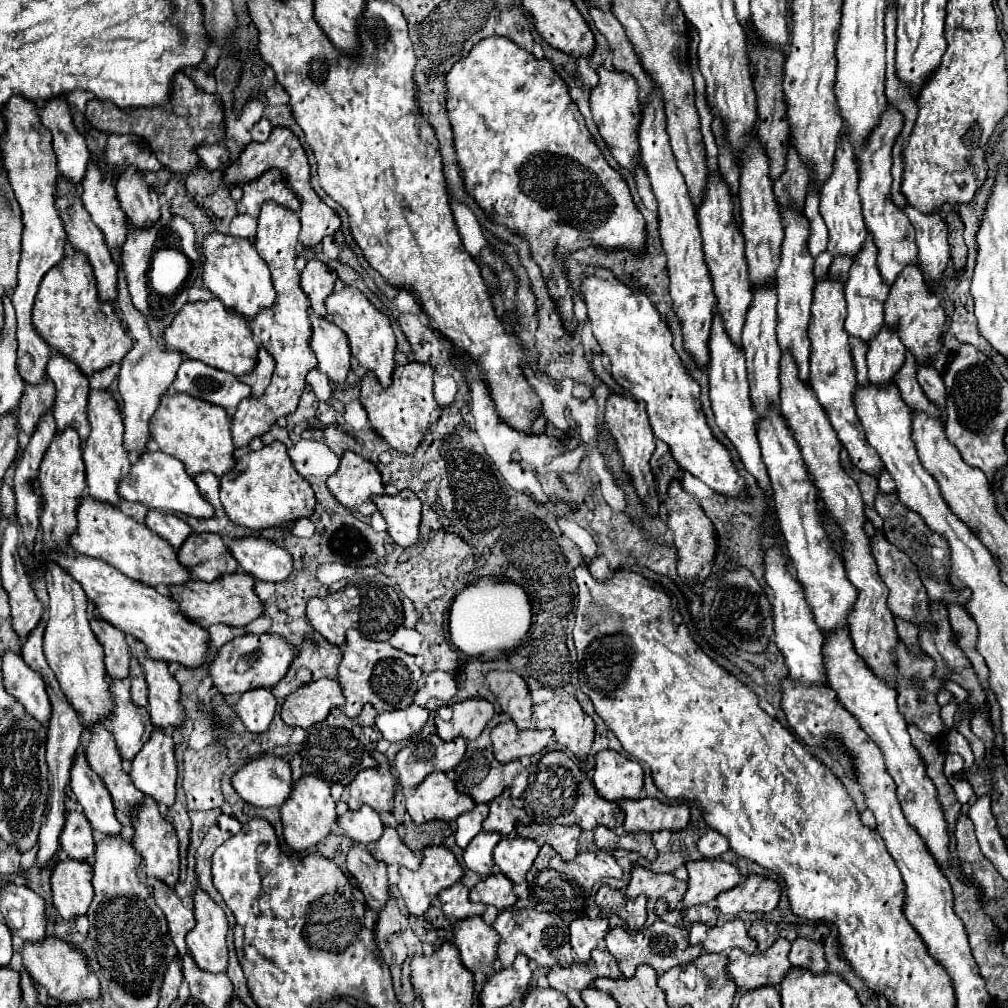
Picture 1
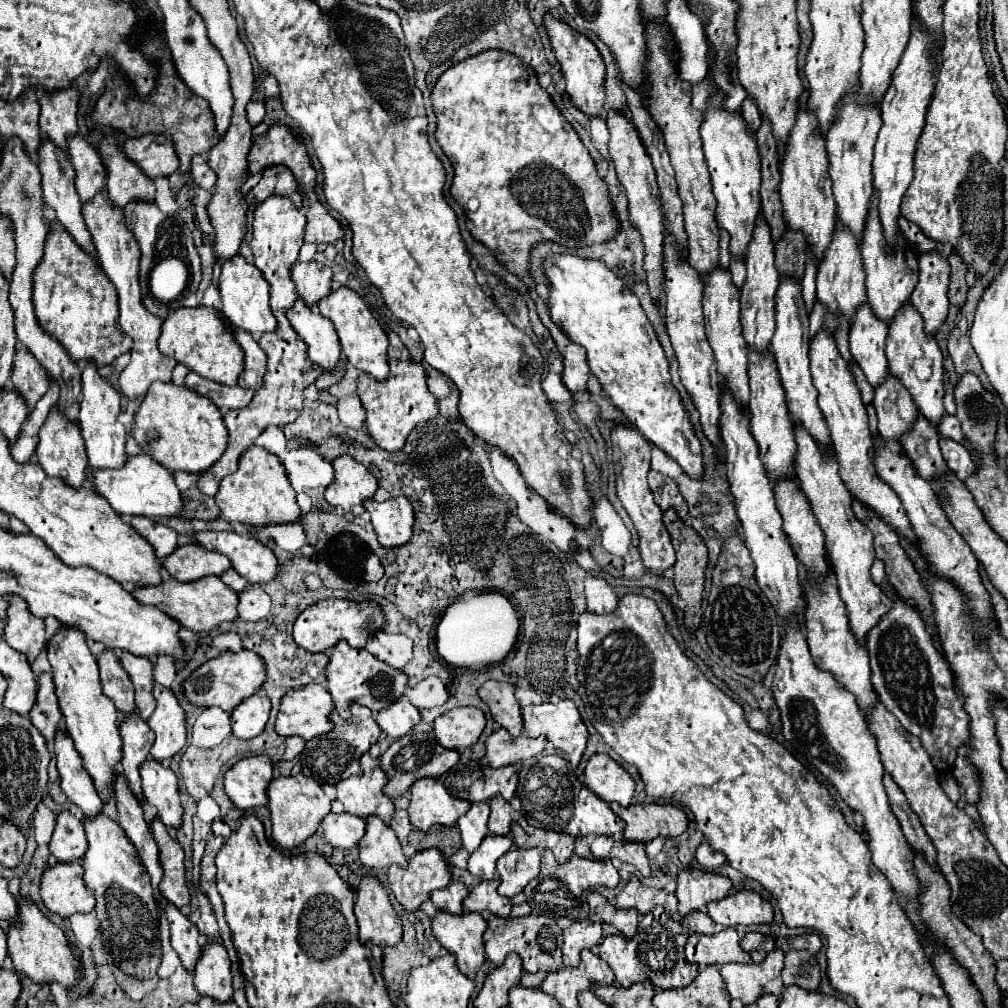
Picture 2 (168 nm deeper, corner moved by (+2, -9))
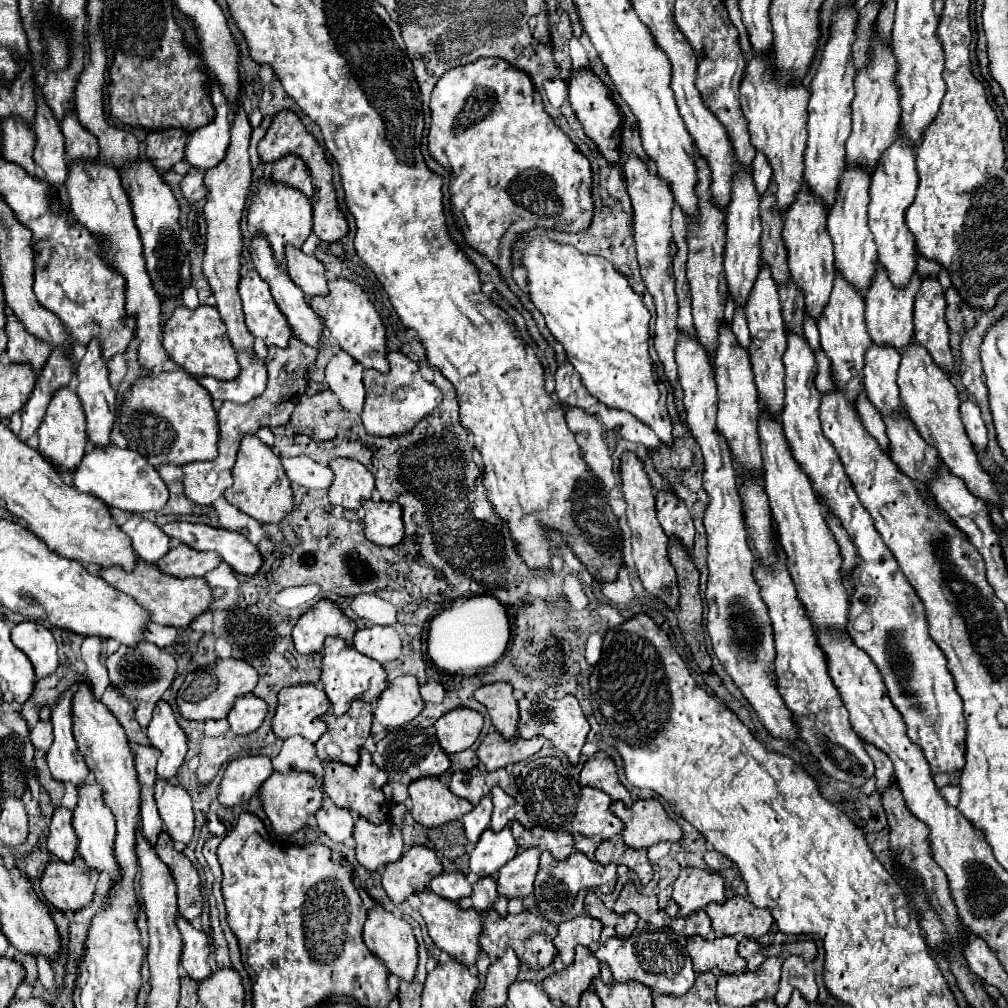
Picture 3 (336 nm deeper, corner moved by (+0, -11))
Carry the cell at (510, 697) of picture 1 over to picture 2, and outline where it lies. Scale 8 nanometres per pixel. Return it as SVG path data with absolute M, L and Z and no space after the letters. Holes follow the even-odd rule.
M486 680L478 688L478 694L488 704L492 718L496 722L502 728L506 728L512 736L520 736L522 728L524 728L524 720L522 720L522 710L514 696L514 690L516 690L514 684Z

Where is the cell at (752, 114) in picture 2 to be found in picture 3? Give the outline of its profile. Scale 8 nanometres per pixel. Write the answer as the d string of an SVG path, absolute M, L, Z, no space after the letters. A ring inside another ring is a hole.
M756 154L754 158L754 170L752 170L752 176L754 176L754 186L756 186L756 192L760 196L764 196L764 192L768 190L770 186L770 180L772 180L772 168L770 164L766 162L764 154Z

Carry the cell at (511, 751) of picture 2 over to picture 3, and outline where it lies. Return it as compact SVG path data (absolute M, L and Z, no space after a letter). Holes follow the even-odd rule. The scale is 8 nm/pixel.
M490 732L488 736L484 736L476 754L478 754L478 760L484 764L484 768L492 772L534 756L542 748L542 744L544 744L542 736L530 738L530 740L514 736L510 740L504 740L498 732Z

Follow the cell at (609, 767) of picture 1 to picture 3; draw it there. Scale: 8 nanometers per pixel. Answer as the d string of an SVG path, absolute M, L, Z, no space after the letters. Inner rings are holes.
M596 752L584 762L578 782L580 786L594 786L598 790L604 790L612 800L622 800L626 806L632 804L630 792L620 784L616 766L606 752Z

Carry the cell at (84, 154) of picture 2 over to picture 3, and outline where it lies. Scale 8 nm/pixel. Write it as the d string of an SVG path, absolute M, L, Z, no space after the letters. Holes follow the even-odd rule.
M70 112L66 120L62 120L60 130L66 138L66 154L72 160L88 160L94 162L98 158L98 142L96 138L78 122L76 112Z

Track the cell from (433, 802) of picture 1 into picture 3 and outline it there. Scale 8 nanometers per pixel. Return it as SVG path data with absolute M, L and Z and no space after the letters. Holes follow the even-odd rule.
M418 778L410 784L410 814L426 828L462 818L474 806L450 792L438 778Z

